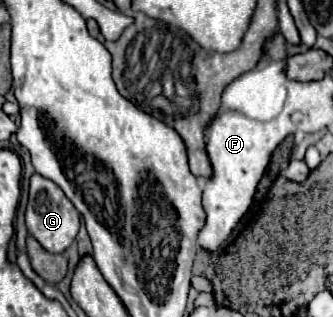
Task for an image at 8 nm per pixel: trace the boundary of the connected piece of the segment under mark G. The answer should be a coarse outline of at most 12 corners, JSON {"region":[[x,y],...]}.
{"region":[[31,176],[25,220],[47,252],[65,252],[81,216],[65,192]]}

